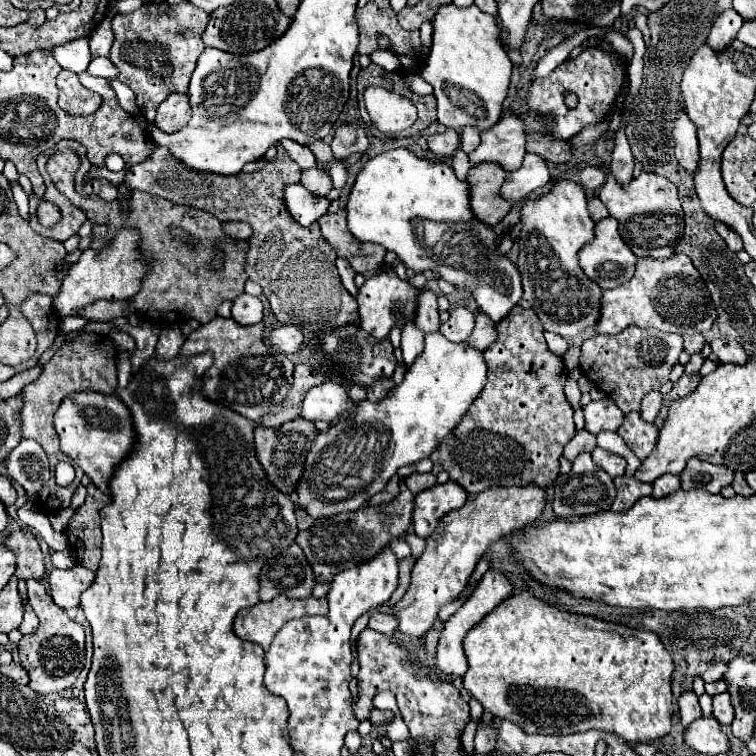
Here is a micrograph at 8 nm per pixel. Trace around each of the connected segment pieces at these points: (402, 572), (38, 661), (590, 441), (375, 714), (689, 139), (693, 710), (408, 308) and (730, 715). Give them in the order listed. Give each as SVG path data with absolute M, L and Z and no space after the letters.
M408 556L408 558L402 558L399 561L399 585L397 589L392 593L390 601L379 607L379 612L388 613L388 610L400 600L406 593L406 588L410 584L410 568L414 564L414 558Z
M28 580L28 604L40 618L40 626L34 634L24 636L18 642L20 664L30 676L30 688L38 694L52 694L72 686L84 668L84 628L72 620L60 606L54 604L52 596L44 590L42 582Z
M578 430L576 436L566 444L564 448L564 458L574 460L580 452L592 452L596 448L596 436L588 434L588 430Z
M374 708L370 713L369 720L373 725L380 726L392 720L393 717L394 713L391 710L379 710Z
M680 104L676 110L676 118L672 122L672 138L676 142L676 158L680 166L688 172L696 172L698 168L698 140L696 140L696 126L688 118L684 106Z
M684 690L678 698L678 708L680 708L680 718L682 718L682 726L686 728L692 720L700 718L700 706L698 706L698 696L692 690Z
M380 272L374 274L364 282L364 286L358 290L358 312L360 312L360 326L370 332L374 338L382 340L388 336L392 326L400 326L414 318L416 310L416 294L418 288L414 288L410 282L404 282L396 276L396 272Z
M724 692L724 694L718 694L714 696L714 710L712 710L712 716L720 722L722 728L728 728L734 720L734 708L730 704L730 694Z

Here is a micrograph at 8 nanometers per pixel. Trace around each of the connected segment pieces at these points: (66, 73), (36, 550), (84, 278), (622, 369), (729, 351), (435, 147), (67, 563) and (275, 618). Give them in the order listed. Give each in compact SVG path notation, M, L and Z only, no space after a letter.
M62 70L58 74L58 90L60 90L60 98L58 104L68 112L68 114L80 114L80 116L88 116L94 114L100 108L102 98L90 90L86 90L80 82L76 72L70 70Z
M12 530L4 538L4 544L16 556L16 572L14 572L16 578L28 580L28 578L44 578L46 576L42 550L40 550L40 544L32 532Z
M122 228L114 236L110 246L104 246L100 252L88 248L80 256L80 260L72 264L72 270L64 278L60 294L54 298L54 308L60 314L60 318L68 318L68 316L80 316L80 312L96 300L108 300L108 302L128 300L136 294L136 290L140 290L140 280L144 278L146 272L144 268L146 264L142 262L138 252L138 232Z
M628 326L620 334L596 334L582 344L580 368L608 398L612 398L624 414L640 410L640 400L650 390L660 390L668 382L670 370L678 364L682 352L680 334L664 334L652 328Z
M718 338L718 340L712 340L710 346L720 362L730 362L730 364L746 364L748 362L748 354L740 346L740 342L734 342L730 338Z
M446 130L446 132L438 132L432 134L428 138L428 148L436 154L436 156L444 156L444 158L452 158L454 152L460 146L460 136L454 130Z
M59 551L52 556L52 564L54 568L58 569L68 569L74 566L76 563L76 558L71 551Z
M278 596L270 602L258 602L252 608L244 608L236 614L234 620L234 634L242 640L256 642L264 650L272 644L272 638L284 626L284 622L302 618L302 616L316 616L316 614L328 614L328 602L326 598L304 598L304 600L292 600Z

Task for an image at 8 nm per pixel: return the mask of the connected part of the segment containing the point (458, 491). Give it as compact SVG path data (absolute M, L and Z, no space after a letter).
M446 482L444 486L436 484L434 488L428 488L428 490L420 492L420 494L416 494L416 498L414 498L414 524L416 524L416 532L420 532L420 534L426 532L426 538L428 538L434 532L438 520L446 512L458 510L466 502L466 498L468 498L468 494L458 484L454 484L454 482Z

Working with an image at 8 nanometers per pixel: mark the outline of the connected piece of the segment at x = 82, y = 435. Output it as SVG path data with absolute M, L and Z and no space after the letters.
M70 394L54 414L54 428L60 436L60 450L64 450L64 454L68 454L84 470L84 474L110 496L108 482L116 472L116 466L128 458L136 444L136 428L128 406L124 406L116 394Z

